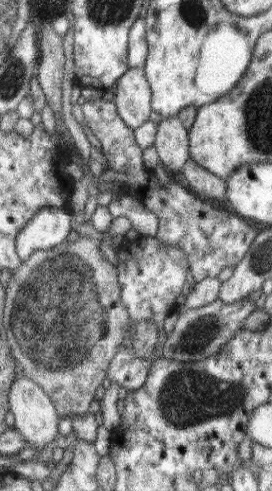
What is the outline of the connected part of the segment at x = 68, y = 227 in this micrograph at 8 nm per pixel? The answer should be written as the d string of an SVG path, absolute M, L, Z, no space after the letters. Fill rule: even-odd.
M42 207L16 235L16 253L26 261L32 253L54 249L72 237L72 215L68 209Z

